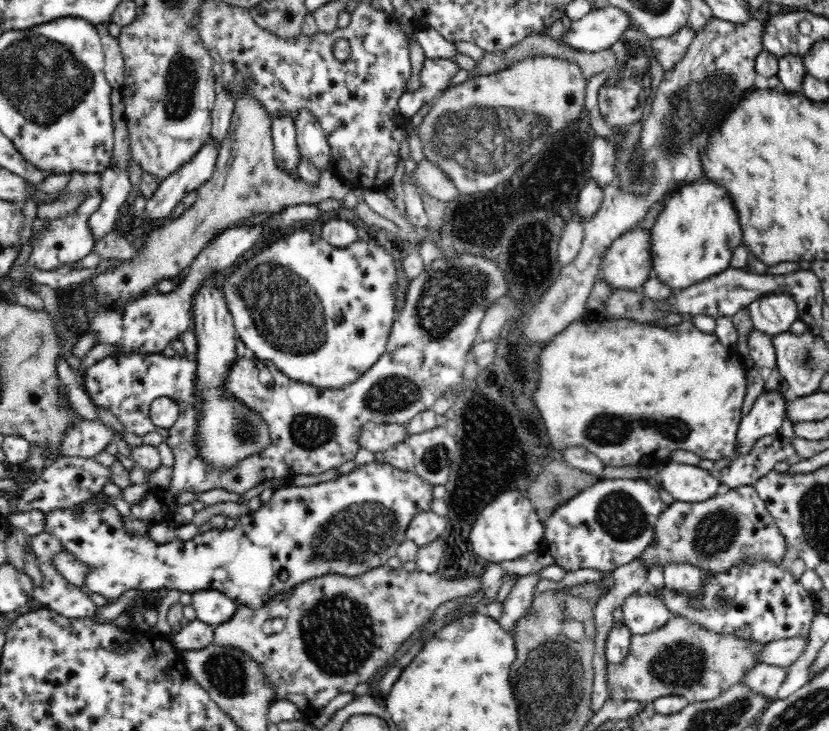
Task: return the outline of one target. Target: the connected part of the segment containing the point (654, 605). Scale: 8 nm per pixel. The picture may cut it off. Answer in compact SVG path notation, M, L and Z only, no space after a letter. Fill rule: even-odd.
M642 591L628 596L621 606L625 624L632 635L648 634L658 630L671 618L662 602Z

